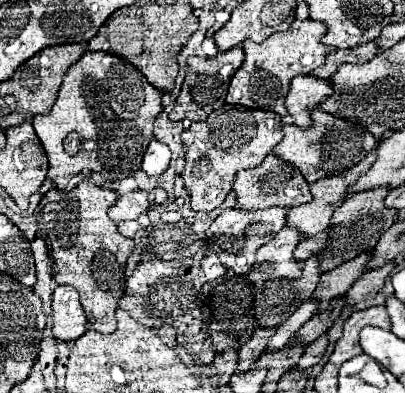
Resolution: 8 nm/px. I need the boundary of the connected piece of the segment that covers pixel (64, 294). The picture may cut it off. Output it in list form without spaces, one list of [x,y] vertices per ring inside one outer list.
[[[57,287],[53,293],[53,337],[59,341],[75,341],[87,329],[87,317],[79,303],[79,293],[69,287]]]

